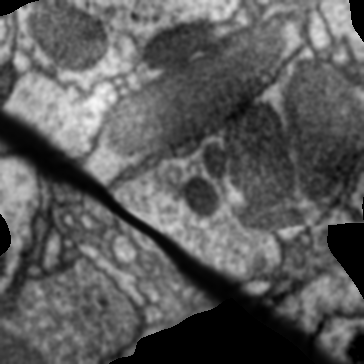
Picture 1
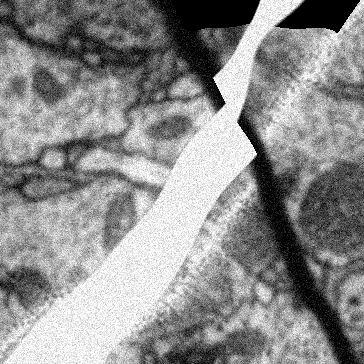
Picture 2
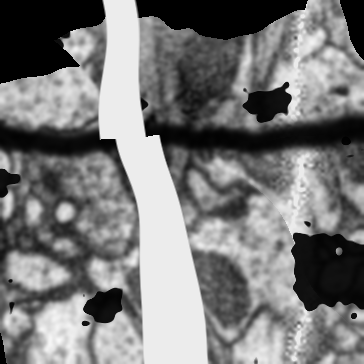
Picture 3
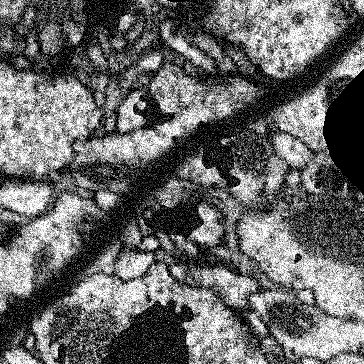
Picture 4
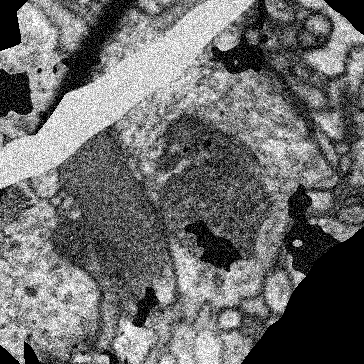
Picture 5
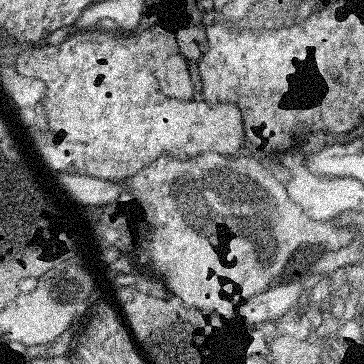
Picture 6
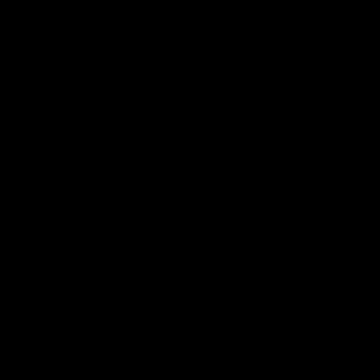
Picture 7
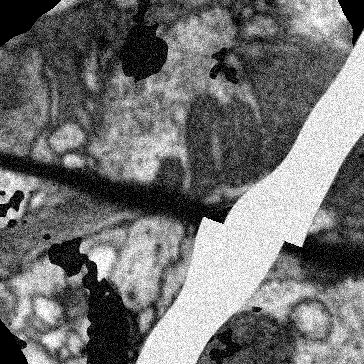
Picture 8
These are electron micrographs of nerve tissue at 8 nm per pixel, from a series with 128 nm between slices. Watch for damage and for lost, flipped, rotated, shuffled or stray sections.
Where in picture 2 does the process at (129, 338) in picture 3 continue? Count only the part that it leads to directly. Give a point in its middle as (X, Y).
(282, 163)

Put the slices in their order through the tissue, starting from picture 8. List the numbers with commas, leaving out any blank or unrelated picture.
8, 1, 5, 2, 4, 6, 3

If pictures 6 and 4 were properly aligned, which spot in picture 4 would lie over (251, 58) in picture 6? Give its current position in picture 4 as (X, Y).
(52, 84)

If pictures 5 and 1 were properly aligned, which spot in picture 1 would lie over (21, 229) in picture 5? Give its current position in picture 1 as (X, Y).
(127, 42)

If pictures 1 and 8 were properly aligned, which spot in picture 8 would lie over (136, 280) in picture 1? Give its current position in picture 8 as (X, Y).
(60, 95)

